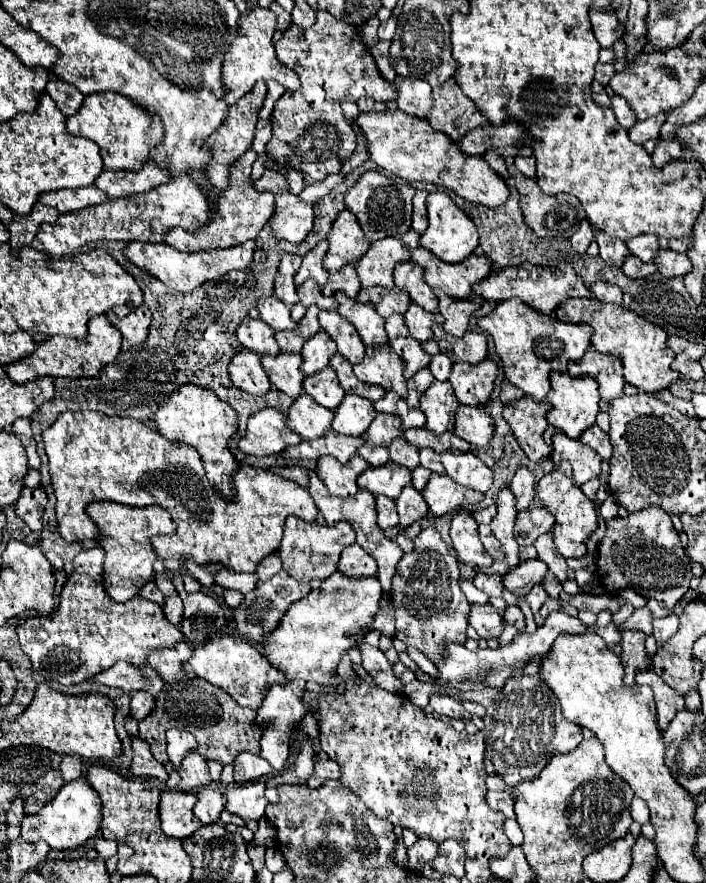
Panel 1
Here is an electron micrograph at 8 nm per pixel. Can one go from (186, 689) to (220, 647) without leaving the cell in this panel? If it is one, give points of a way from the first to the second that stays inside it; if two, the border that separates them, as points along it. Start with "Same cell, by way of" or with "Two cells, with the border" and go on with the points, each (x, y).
Two cells, with the border (191, 675), (207, 680), (207, 682), (223, 689), (241, 706), (258, 710)

